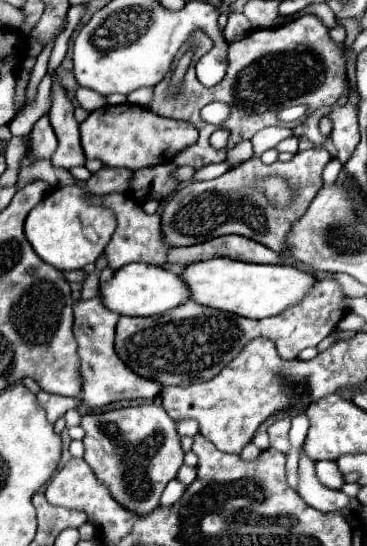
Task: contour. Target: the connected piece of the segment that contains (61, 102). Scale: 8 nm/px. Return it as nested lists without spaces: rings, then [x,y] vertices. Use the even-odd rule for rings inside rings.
[[[49,70],[53,86],[51,86],[51,98],[53,106],[49,110],[51,124],[55,128],[55,134],[59,138],[59,146],[55,150],[55,156],[51,158],[55,166],[59,168],[73,168],[85,164],[85,154],[79,142],[79,122],[73,118],[73,102],[67,98],[67,92],[59,84],[55,70]]]

